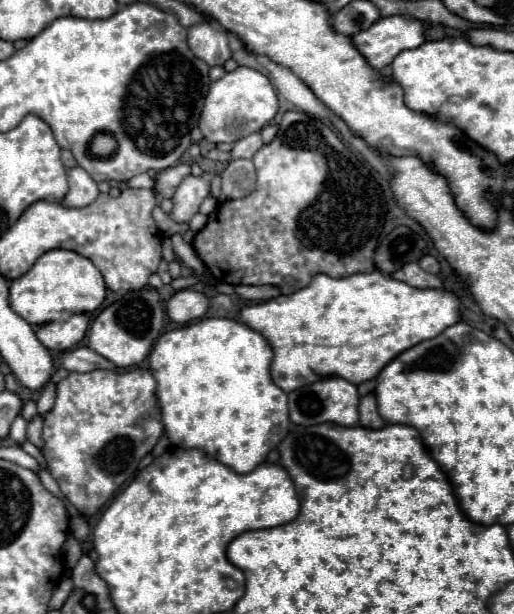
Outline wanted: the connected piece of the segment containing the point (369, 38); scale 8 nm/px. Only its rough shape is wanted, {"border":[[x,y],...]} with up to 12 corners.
{"border":[[385,17],[353,45],[375,71],[425,41],[427,23]]}

